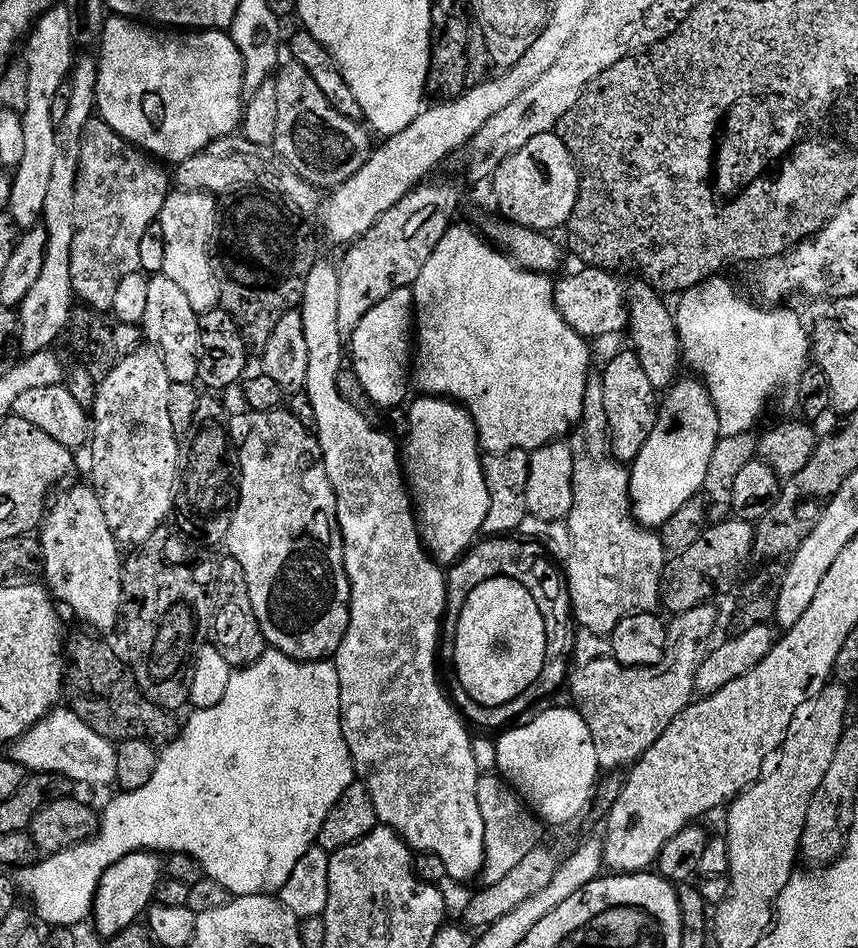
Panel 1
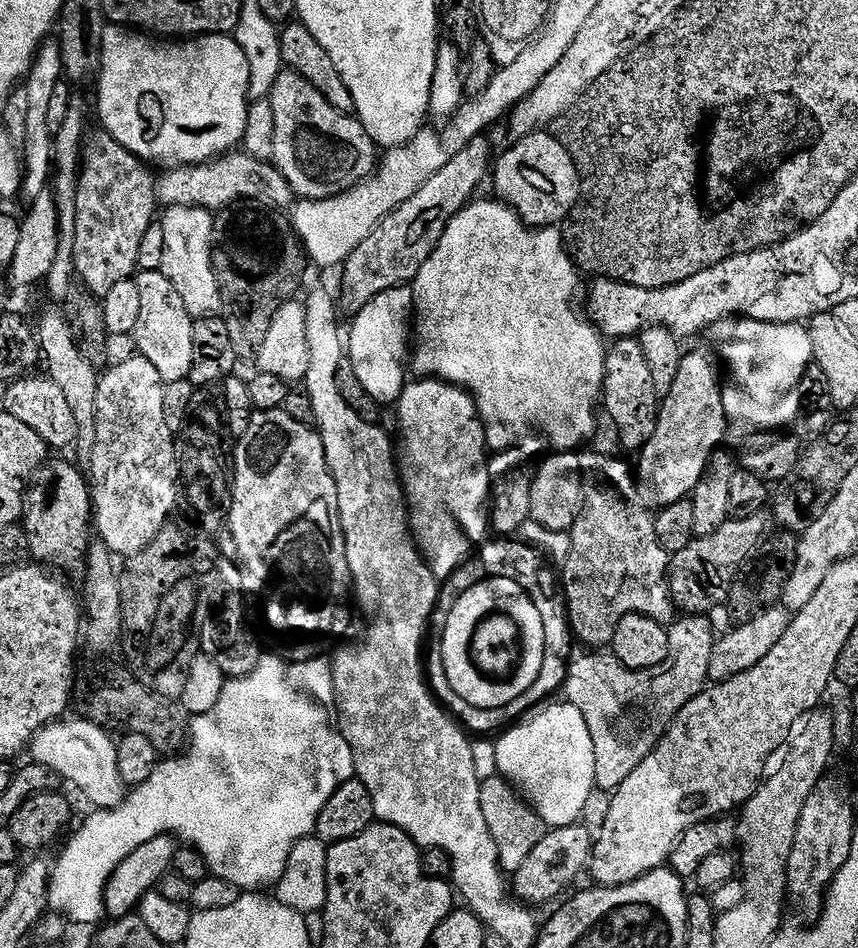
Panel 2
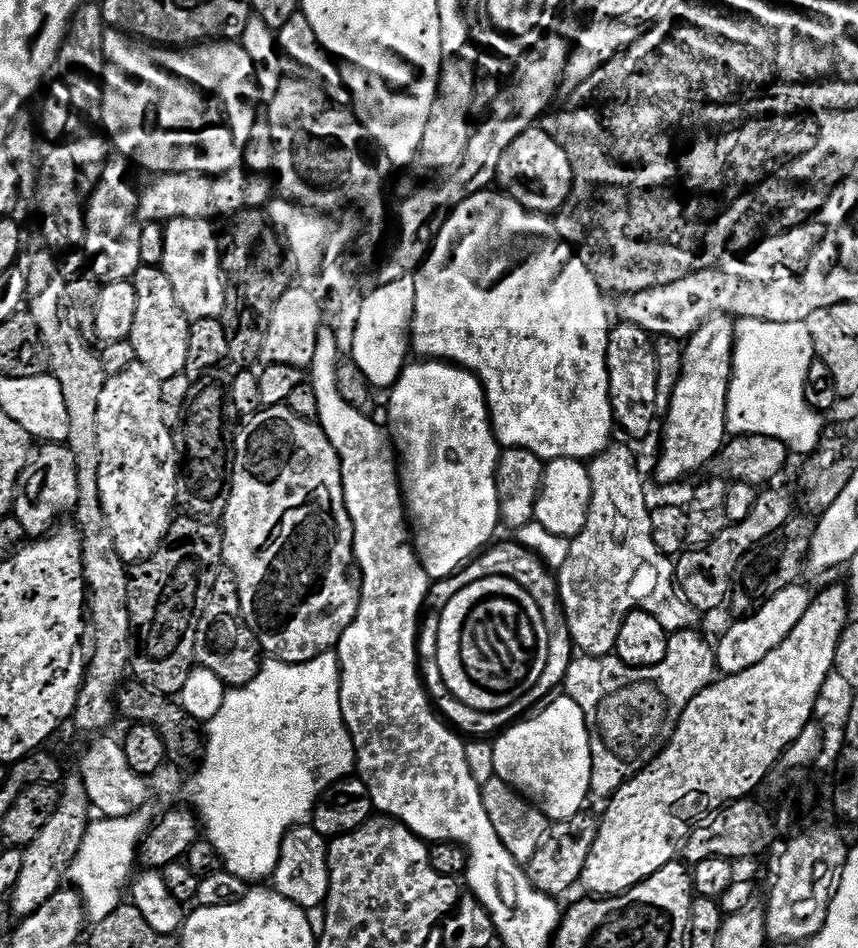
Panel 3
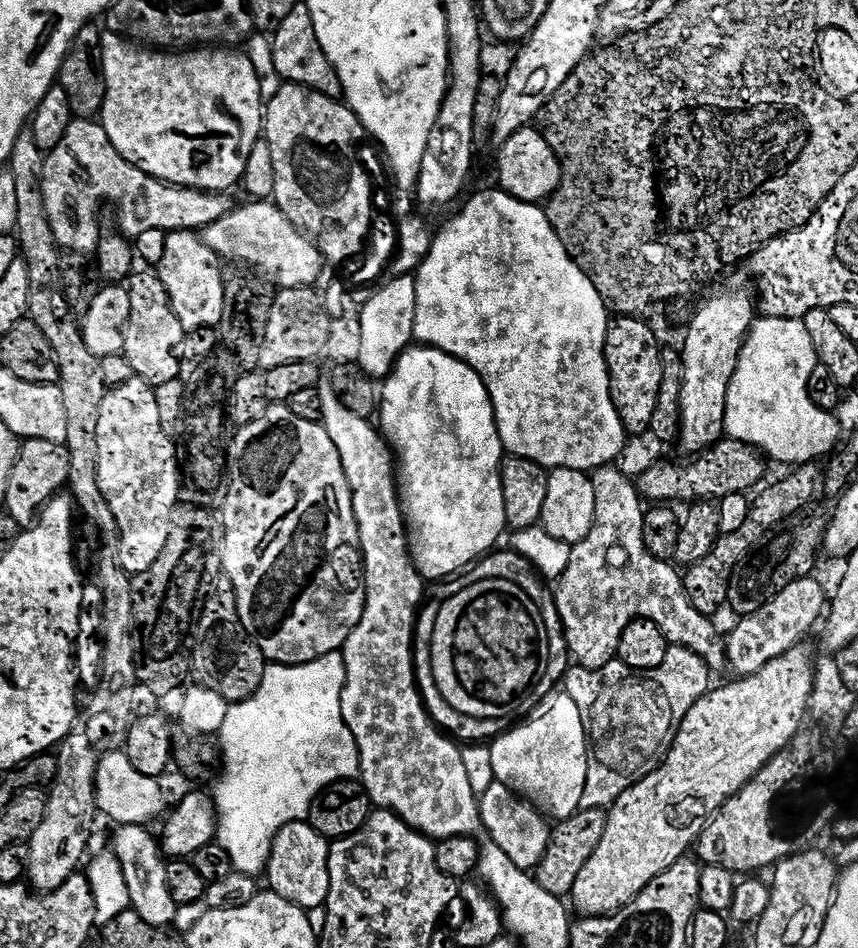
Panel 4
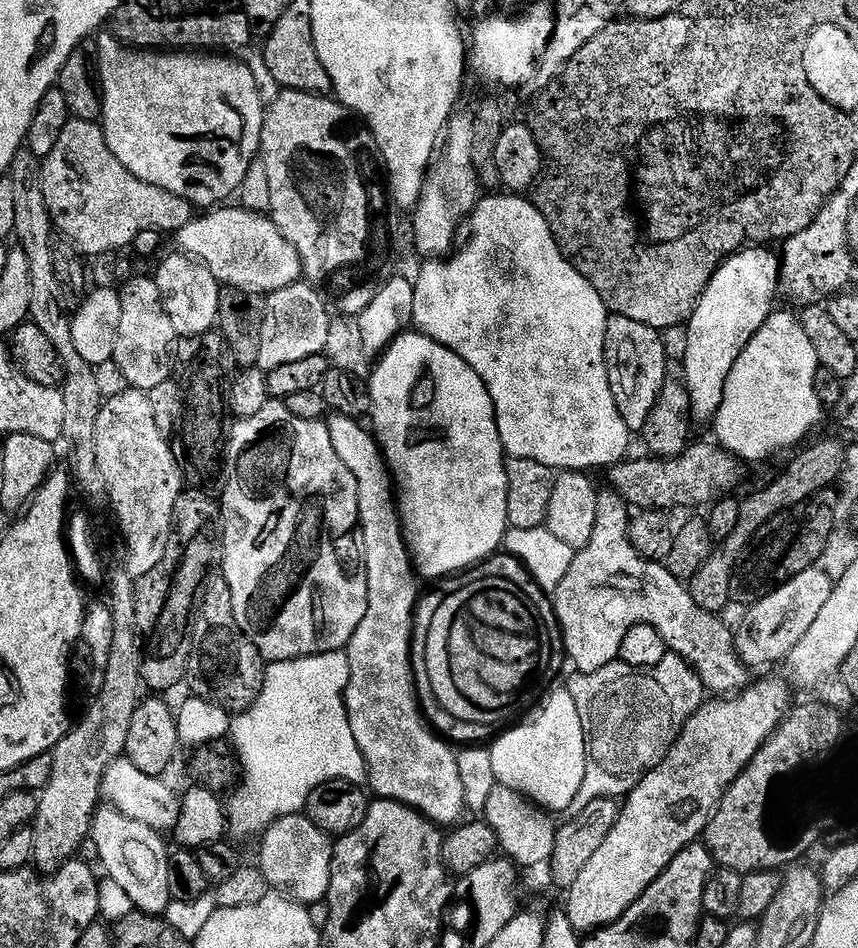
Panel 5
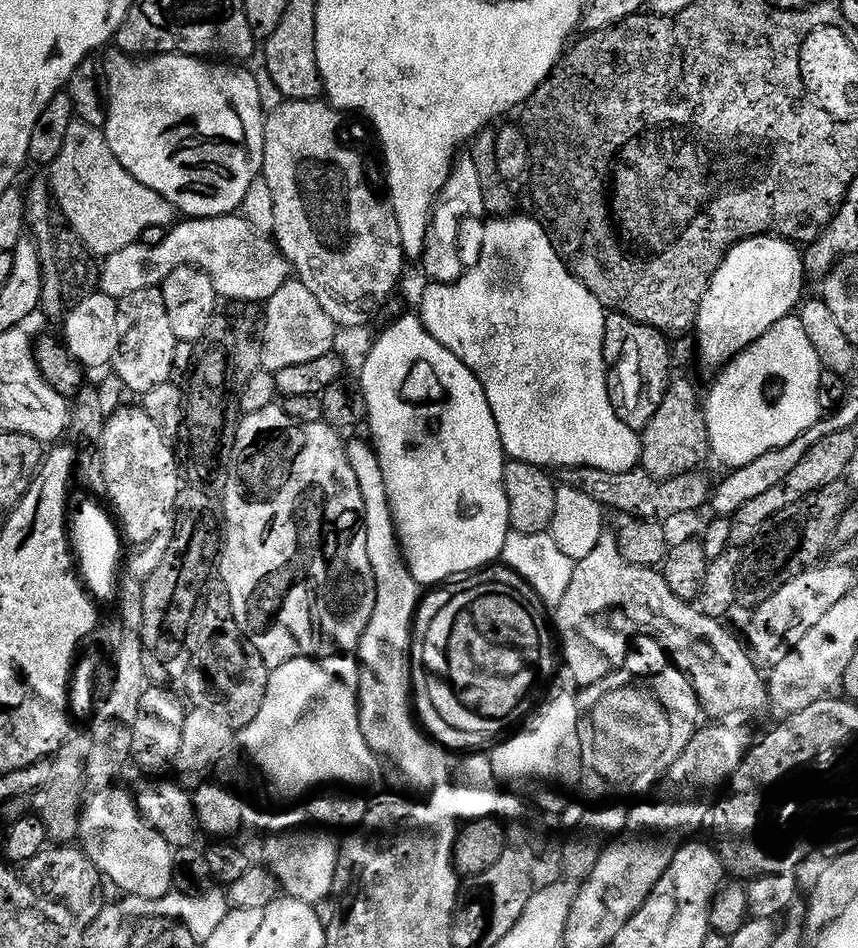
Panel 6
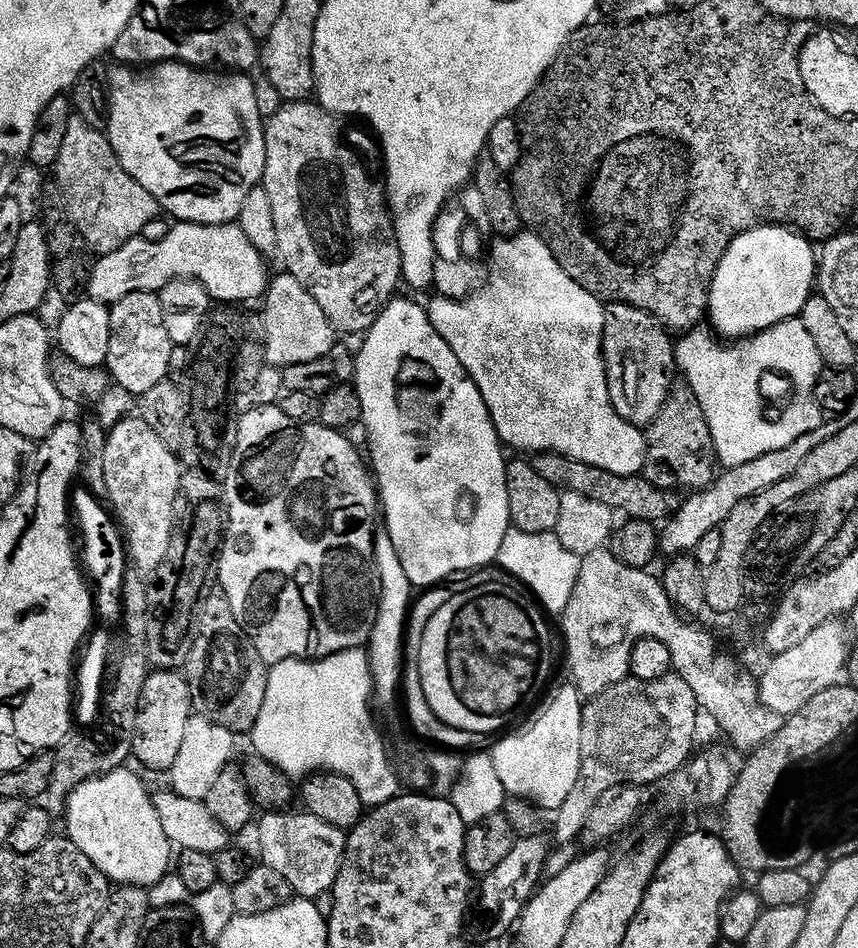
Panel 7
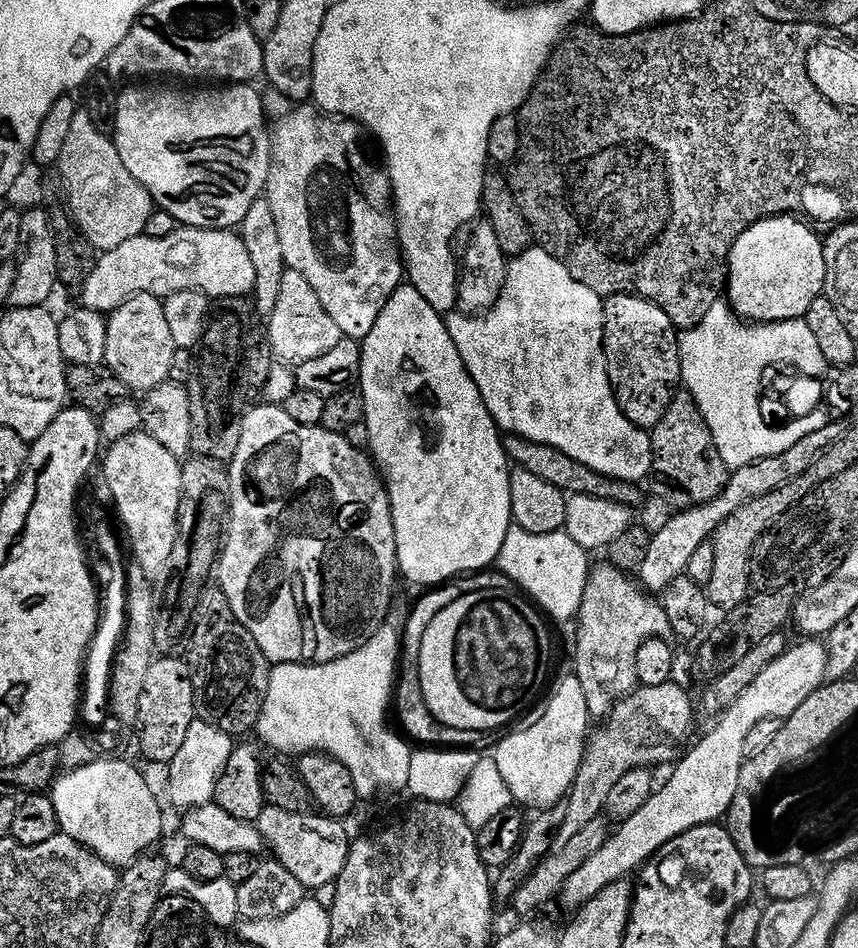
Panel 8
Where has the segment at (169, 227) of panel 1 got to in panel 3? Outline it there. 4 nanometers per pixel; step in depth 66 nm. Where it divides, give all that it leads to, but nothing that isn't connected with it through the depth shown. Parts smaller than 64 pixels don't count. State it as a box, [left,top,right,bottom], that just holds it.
[163,218,226,321]

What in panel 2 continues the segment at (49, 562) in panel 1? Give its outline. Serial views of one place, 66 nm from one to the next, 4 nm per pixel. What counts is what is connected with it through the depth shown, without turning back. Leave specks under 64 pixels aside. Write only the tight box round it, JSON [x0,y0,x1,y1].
[22,460,94,572]

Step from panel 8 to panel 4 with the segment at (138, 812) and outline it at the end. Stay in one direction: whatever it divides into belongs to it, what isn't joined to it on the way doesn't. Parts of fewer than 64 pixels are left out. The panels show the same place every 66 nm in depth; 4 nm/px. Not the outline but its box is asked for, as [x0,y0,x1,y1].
[115,824,178,928]

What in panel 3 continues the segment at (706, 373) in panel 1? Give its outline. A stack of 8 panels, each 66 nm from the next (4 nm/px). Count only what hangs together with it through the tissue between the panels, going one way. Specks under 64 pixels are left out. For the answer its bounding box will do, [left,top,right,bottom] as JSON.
[728,320,826,458]

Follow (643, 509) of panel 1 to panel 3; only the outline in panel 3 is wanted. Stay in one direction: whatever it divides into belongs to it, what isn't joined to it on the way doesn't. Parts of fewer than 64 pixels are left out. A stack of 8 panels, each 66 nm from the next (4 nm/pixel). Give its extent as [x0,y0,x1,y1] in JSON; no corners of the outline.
[656,316,736,484]

